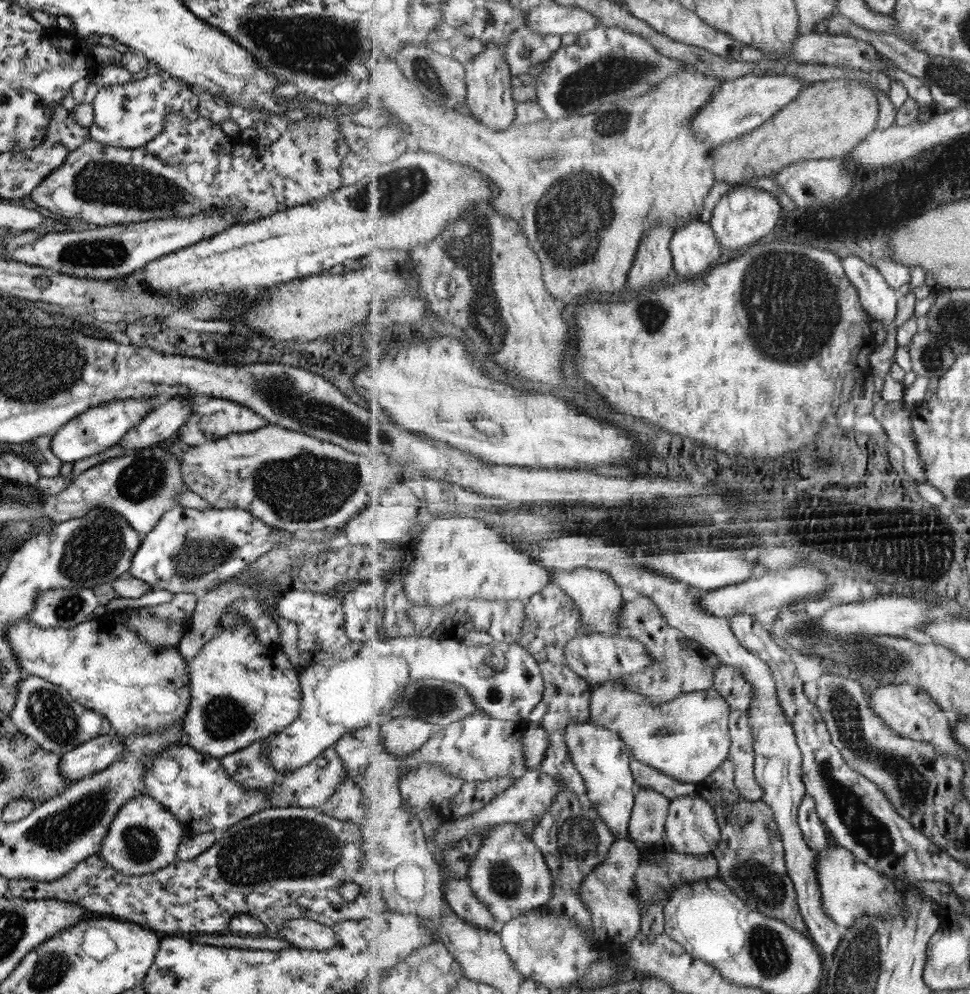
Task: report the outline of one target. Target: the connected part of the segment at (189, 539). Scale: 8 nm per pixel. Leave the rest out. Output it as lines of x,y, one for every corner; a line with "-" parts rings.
176,505
166,510
153,528
141,537
137,550
131,557
128,572
154,588
168,590
174,596
179,592
197,596
216,580
226,580
242,572
258,556
275,545
276,541
282,541
280,531
270,528
247,511
236,508
195,510

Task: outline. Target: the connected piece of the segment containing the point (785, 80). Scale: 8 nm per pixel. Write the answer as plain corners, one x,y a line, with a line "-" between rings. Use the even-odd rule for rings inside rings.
743,75
733,80
726,81
722,84
718,94
707,102
705,107
697,113
694,119
694,129
696,133
706,141
709,141
713,148
717,145
728,143
729,141
738,139
740,136
747,134
759,128
764,122
772,119
775,114
778,114
785,106
792,103
804,90
804,87
811,83
803,82
796,75

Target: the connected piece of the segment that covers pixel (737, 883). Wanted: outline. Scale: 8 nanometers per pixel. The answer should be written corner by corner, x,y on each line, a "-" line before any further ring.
727,760
708,779
696,784
697,794
701,797
705,796
705,800
709,804
713,804
722,831
720,847
712,855
718,861
720,868
717,876
725,881
730,890
740,896
741,900
744,900
753,910
767,914
767,917
781,920
798,932
808,934
808,925
800,911
800,896
797,894
796,884
788,872
785,860
785,841
781,828
777,825
776,813
763,801
745,799
741,795
741,790
737,789
735,780
735,765

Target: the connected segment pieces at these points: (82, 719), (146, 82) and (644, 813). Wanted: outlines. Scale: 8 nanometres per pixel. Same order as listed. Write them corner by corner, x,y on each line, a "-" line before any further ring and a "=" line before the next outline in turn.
28,676
16,684
15,700
8,715
18,732
56,756
89,739
112,732
109,721
103,715
81,706
64,688
38,676
=
149,73
141,80
129,80
123,84
98,86
94,99
93,121
88,127
91,140
119,148
137,148
156,137
164,125
167,114
187,118
189,112
197,112
197,95
179,80
161,74
=
647,788
636,789
636,807
631,818
630,839
641,846
654,846
666,835
672,800

